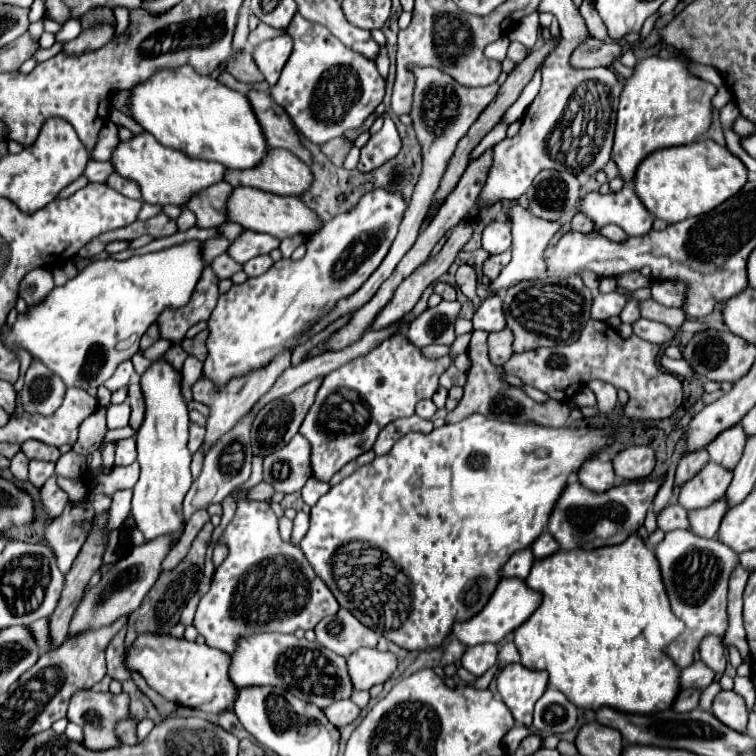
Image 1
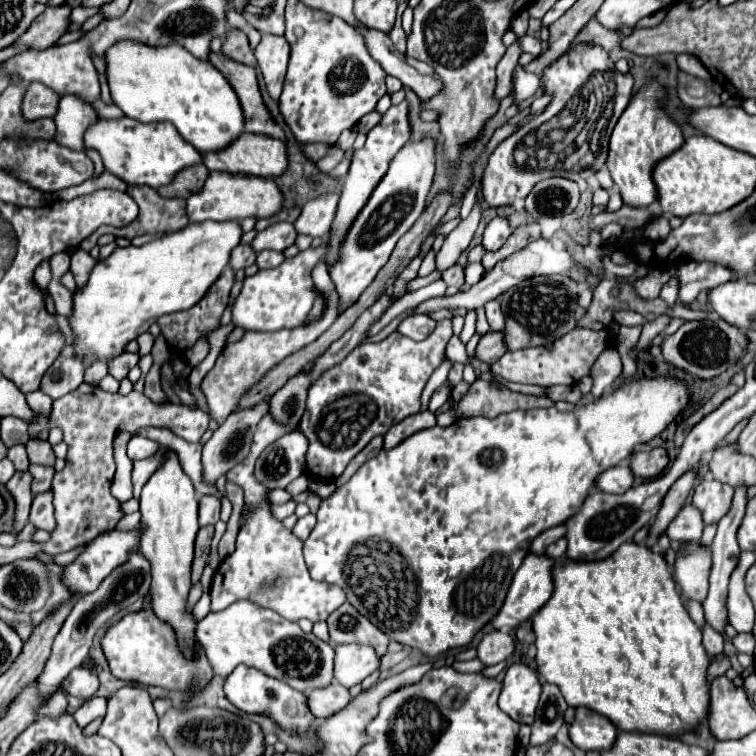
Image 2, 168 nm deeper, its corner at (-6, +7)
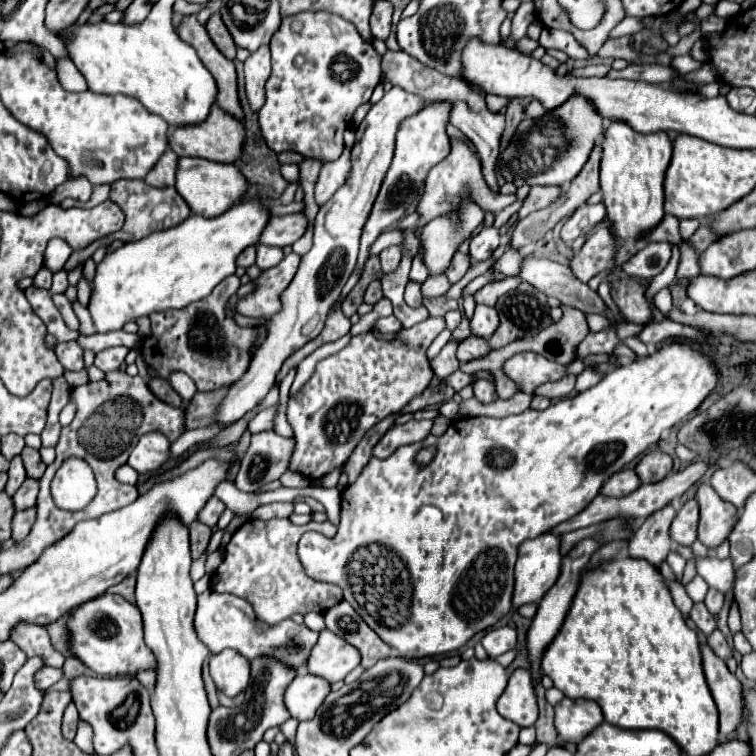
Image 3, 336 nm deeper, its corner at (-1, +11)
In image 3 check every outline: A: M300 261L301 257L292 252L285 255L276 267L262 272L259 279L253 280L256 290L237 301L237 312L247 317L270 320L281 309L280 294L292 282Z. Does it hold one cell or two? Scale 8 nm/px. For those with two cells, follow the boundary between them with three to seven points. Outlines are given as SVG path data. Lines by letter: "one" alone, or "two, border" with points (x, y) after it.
A: one

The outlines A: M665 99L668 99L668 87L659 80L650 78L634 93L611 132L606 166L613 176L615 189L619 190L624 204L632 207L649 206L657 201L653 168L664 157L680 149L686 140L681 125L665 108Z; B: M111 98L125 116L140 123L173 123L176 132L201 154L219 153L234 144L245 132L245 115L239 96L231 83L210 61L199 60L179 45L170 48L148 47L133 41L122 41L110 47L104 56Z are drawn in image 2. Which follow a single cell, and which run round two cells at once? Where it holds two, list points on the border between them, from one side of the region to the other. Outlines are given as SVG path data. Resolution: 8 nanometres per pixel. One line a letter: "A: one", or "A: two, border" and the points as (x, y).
A: one
B: one

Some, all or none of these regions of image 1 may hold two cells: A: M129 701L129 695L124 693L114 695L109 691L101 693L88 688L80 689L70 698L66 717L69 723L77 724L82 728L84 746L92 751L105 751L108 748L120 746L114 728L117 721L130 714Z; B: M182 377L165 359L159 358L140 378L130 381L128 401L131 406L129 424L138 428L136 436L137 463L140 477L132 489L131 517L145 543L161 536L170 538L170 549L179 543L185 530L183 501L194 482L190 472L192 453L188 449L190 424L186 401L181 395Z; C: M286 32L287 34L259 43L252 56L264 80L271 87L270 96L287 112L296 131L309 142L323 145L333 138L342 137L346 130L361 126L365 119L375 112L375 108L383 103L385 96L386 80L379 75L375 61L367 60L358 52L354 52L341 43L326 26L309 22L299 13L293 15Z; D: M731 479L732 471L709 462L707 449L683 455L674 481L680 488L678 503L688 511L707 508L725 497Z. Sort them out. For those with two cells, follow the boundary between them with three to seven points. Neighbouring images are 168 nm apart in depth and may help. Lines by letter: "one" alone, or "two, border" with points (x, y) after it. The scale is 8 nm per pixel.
A: one
B: two, border (138, 379), (145, 405), (139, 427)
C: two, border (287, 34), (292, 40), (292, 47), (276, 83), (271, 87)
D: two, border (708, 462), (693, 477), (679, 487)

